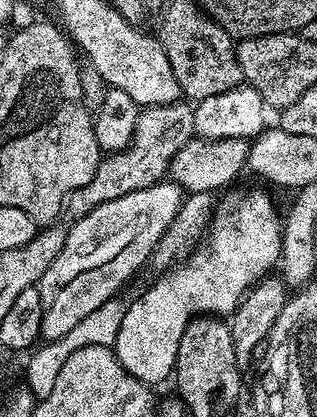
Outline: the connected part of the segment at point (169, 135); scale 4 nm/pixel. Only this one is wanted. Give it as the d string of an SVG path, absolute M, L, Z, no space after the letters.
M179 100L163 106L147 106L139 113L130 145L117 154L106 154L98 163L96 176L92 176L84 188L70 197L68 214L71 214L71 219L83 218L108 200L120 200L120 196L128 196L128 192L140 192L167 177L172 156L176 156L176 152L180 152L180 148L195 137L194 111L185 104L185 101Z

